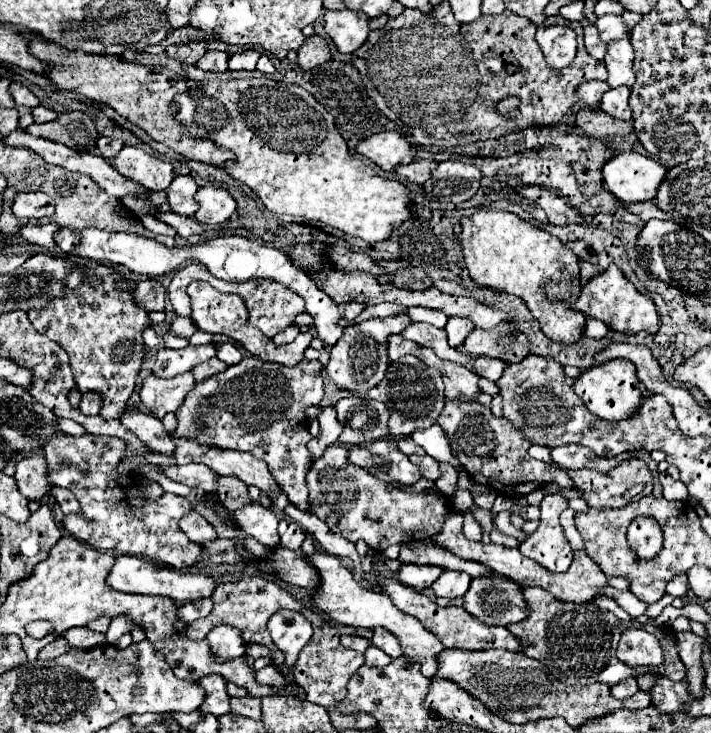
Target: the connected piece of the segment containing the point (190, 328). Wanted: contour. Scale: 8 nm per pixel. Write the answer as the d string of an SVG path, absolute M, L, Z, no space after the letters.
M175 317L175 321L171 323L171 331L179 337L191 337L197 331L197 327L189 317Z

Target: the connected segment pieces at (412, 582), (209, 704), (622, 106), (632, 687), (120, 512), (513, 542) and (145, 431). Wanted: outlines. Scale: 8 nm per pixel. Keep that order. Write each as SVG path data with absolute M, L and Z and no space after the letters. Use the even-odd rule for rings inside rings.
M401 565L401 571L395 575L401 583L423 591L427 587L431 587L431 583L435 583L435 579L439 579L439 575L443 573L443 567L421 567L421 565Z
M207 675L199 681L201 687L205 687L207 697L205 703L199 707L199 711L205 713L213 713L213 715L225 715L229 713L229 695L225 689L225 679L221 679L221 675Z
M617 87L617 89L609 89L607 93L603 93L601 99L601 109L605 113L609 113L611 117L629 121L631 119L631 107L629 107L629 89L627 87Z
M627 677L625 681L621 681L621 683L617 683L617 685L613 685L613 697L617 697L617 699L625 699L625 697L631 697L633 695L633 691L637 691L639 687L637 687L637 683L635 683L635 677Z
M61 433L53 435L53 439L49 439L43 449L51 467L51 483L69 489L81 503L83 513L67 515L63 521L63 527L75 539L99 551L117 551L123 555L153 559L159 565L175 571L183 571L197 563L201 557L201 545L189 541L187 535L179 529L179 519L191 509L189 501L173 493L165 493L159 501L137 497L139 487L133 483L133 479L117 471L123 455L123 443L119 439L101 435L73 437ZM61 459L69 459L69 465L61 467Z
M495 527L491 529L491 541L493 541L493 543L497 543L497 545L507 545L507 547L519 547L519 541L517 541L517 539L513 539L513 537L509 537L509 535L501 533L501 531L497 531Z
M127 407L121 415L123 425L133 431L149 449L157 451L157 453L165 453L165 455L173 455L173 441L167 435L163 423L151 415L141 413L135 407Z

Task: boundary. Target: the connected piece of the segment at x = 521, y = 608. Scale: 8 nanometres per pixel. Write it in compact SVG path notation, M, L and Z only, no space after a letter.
M501 575L475 577L463 597L463 607L487 625L509 625L529 617L523 589Z

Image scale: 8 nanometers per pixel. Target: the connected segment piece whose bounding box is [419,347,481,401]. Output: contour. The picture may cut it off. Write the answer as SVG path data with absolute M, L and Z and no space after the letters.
M421 349L419 351L419 359L423 363L427 363L429 367L435 367L441 371L443 383L445 383L445 399L451 401L477 401L481 387L477 385L479 377L475 373L471 373L465 367L459 367L451 361L443 361L439 359L433 351L429 349Z

